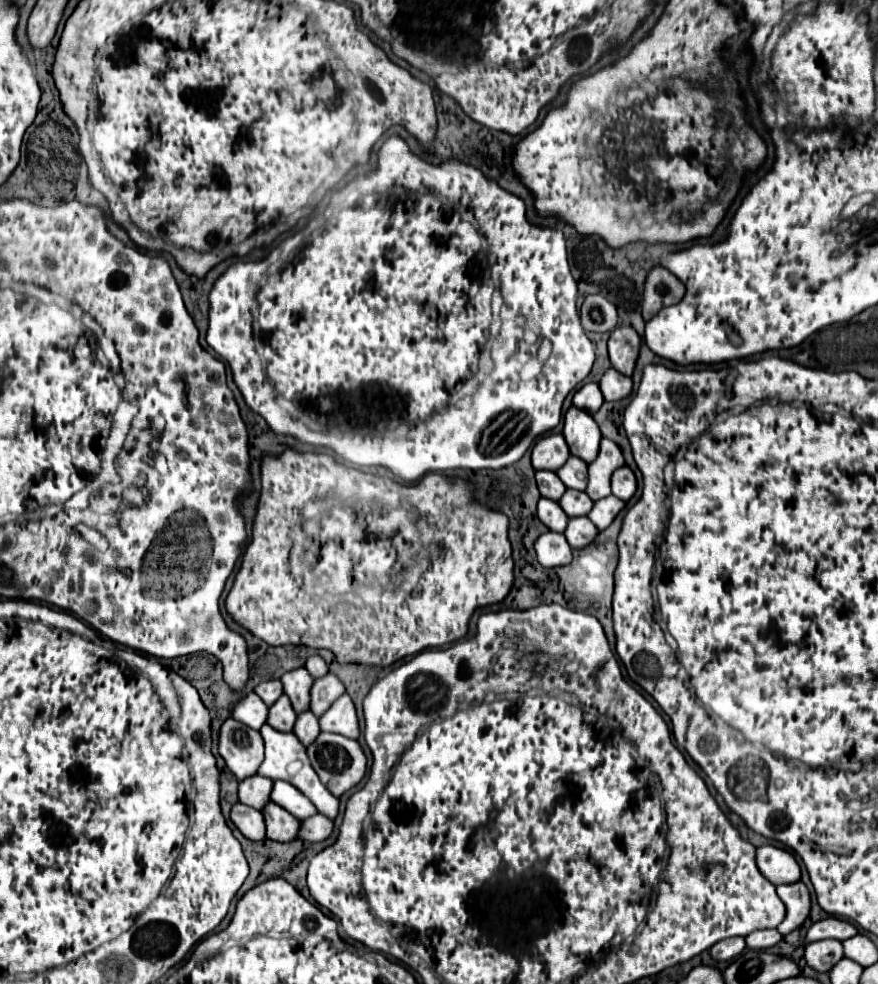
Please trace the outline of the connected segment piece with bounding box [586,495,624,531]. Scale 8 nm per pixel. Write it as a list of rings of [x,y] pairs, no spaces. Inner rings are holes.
[[[608,495],[608,497],[596,501],[594,507],[592,507],[592,511],[590,511],[586,517],[588,517],[590,521],[594,521],[596,527],[602,531],[602,529],[606,529],[606,527],[614,521],[614,517],[618,515],[618,511],[620,511],[622,507],[624,507],[624,501],[620,501],[620,499],[614,497],[614,495]]]

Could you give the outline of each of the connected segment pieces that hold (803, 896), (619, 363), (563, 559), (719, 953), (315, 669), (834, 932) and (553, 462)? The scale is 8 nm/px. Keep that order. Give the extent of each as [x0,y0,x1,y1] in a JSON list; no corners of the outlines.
[[776,881,810,935],[608,325,642,375],[534,533,572,567],[710,937,746,963],[304,655,328,677],[806,917,858,943],[532,433,570,471]]

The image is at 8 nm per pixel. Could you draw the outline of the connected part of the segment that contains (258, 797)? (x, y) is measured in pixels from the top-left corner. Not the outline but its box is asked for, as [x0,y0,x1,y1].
[238,775,272,809]

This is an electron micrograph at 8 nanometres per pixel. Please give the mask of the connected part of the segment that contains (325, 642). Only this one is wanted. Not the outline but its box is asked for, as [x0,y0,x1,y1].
[226,447,514,667]

